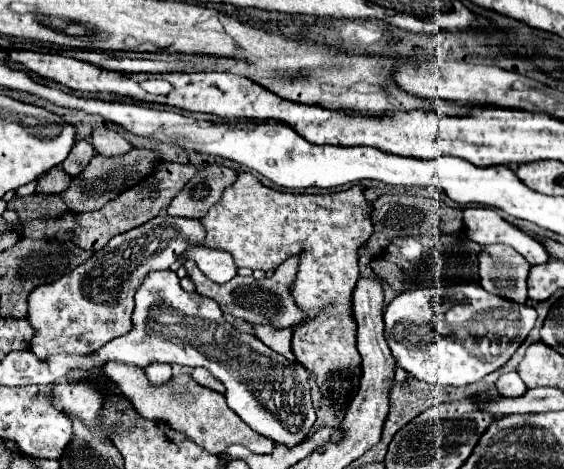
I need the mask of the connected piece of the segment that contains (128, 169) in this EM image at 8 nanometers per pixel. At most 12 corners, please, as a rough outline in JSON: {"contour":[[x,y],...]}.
{"contour":[[150,150],[96,154],[60,194],[72,212],[100,210],[152,172]]}

